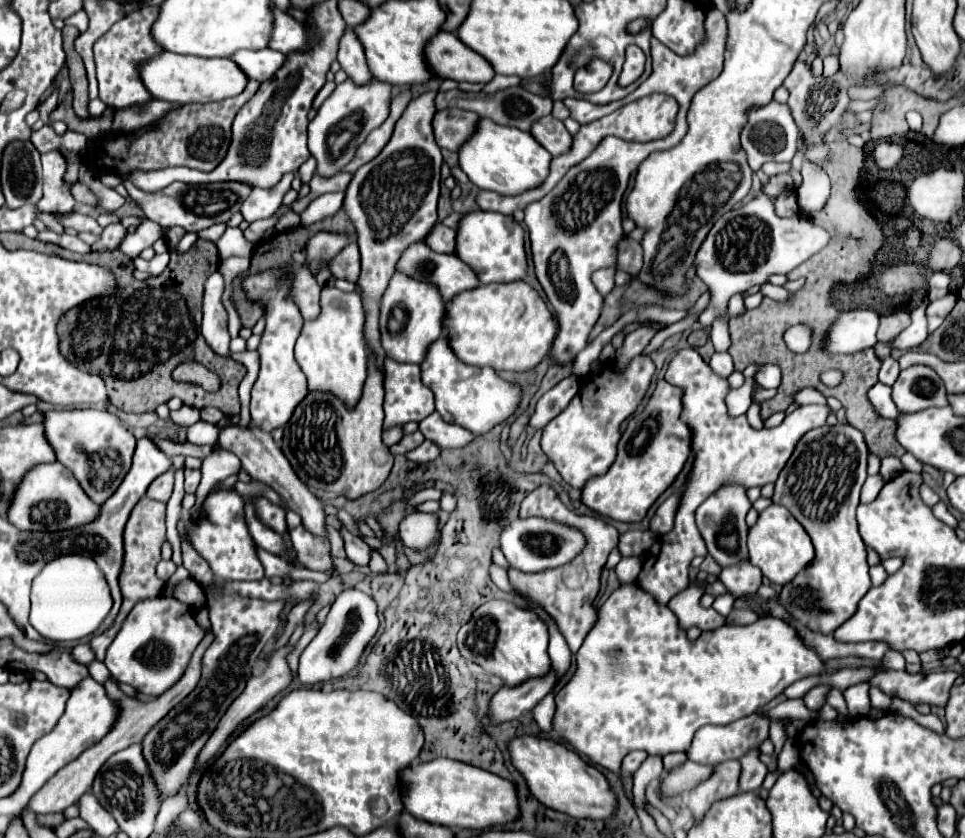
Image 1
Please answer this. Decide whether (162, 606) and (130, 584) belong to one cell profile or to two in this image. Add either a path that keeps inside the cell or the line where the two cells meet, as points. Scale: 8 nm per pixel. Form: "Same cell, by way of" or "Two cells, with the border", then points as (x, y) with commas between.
Two cells, with the border (104, 662), (108, 647), (121, 631), (123, 622), (130, 614), (130, 611), (144, 599), (153, 599), (154, 597), (161, 596)

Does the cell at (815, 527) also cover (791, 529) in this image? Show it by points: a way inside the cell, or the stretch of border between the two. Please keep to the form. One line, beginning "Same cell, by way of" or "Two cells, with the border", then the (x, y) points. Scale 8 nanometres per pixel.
Two cells, with the border (773, 504), (786, 507), (800, 522), (800, 525), (806, 529), (806, 533), (812, 540), (815, 557), (806, 568), (803, 568)

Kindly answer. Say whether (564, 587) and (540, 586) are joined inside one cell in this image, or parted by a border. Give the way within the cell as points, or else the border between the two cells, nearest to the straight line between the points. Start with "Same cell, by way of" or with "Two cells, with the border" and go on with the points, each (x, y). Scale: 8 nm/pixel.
Same cell, by way of (552, 581)

